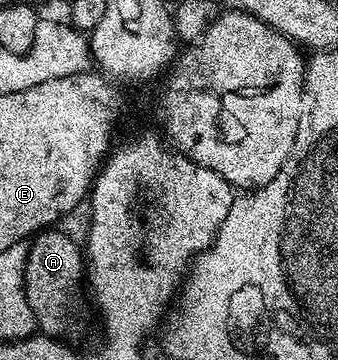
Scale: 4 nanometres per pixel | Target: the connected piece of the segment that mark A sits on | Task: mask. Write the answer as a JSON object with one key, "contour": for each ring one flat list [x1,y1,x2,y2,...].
{"contour":[[46,228,34,235,28,243,27,261,25,261,25,296,33,313,36,329,42,335,58,340,68,339,68,334,77,326,77,298,72,294,77,281,83,278,83,252,72,242,61,228]]}

